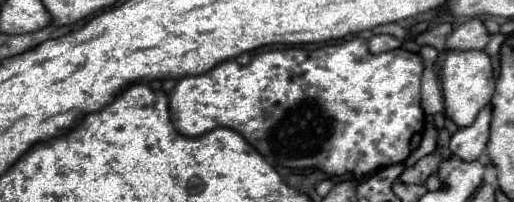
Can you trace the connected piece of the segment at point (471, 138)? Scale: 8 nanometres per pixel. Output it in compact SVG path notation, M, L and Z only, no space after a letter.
M486 107L480 111L480 115L470 127L458 129L450 139L452 155L458 159L466 159L466 161L480 159L480 155L484 155L484 149L490 137L490 131L488 131L490 119L492 119L492 111L490 107Z

